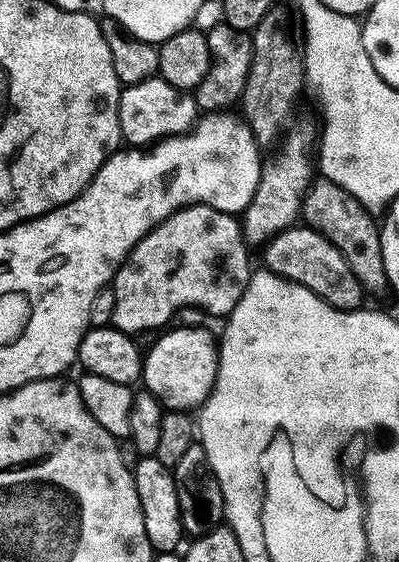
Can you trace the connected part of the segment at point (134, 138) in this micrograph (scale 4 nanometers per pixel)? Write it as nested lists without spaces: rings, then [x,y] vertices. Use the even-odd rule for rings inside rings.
[[[156,75],[144,82],[125,85],[118,99],[118,113],[123,141],[130,146],[149,146],[168,136],[180,136],[183,132],[190,131],[199,119],[200,109],[189,91],[177,89],[176,86],[169,85],[161,76]]]

